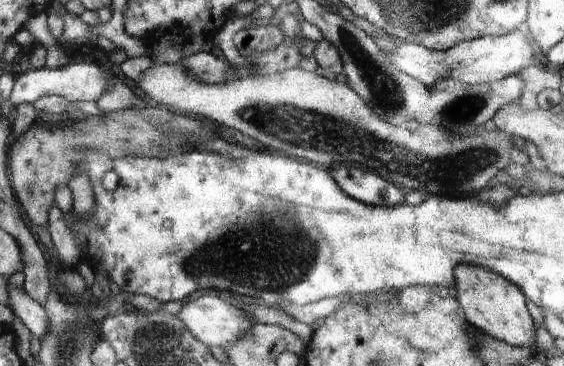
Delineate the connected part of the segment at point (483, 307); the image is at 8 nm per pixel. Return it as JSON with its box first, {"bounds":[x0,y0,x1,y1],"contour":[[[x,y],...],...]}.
{"bounds":[455,263,536,348],"contour":[[[456,263],[455,269],[456,300],[465,312],[466,319],[492,338],[514,347],[530,348],[536,337],[536,325],[532,323],[527,297],[522,295],[522,291],[502,275],[496,275],[494,271],[474,263]]]}

